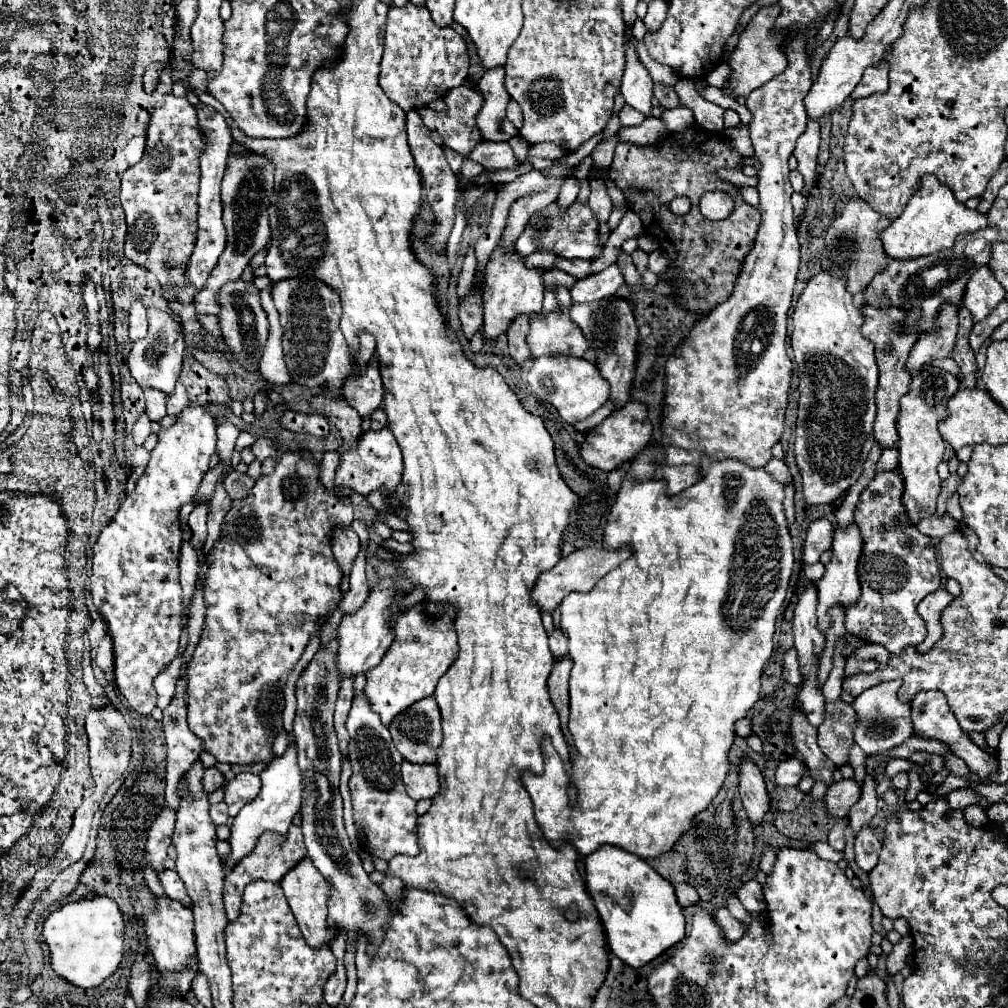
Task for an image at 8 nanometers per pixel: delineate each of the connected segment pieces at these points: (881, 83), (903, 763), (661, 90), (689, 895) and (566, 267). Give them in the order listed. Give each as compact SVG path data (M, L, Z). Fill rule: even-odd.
M883 60L877 67L865 69L860 84L854 88L850 98L864 98L876 92L886 92L888 90L888 62Z
M896 758L896 760L892 760L892 762L886 766L886 774L888 774L890 778L894 778L894 776L900 774L900 772L908 772L908 768L910 768L910 762L908 762L908 760Z
M654 82L654 96L658 98L658 102L662 106L678 106L678 96L676 96L676 92L674 92L672 86Z
M676 884L676 886L674 886L674 890L676 890L678 904L680 904L682 908L696 906L696 904L700 902L700 898L698 898L698 892L696 892L692 886L688 886L688 884Z
M556 258L556 268L568 272L576 280L582 280L582 278L592 274L592 268L590 268L588 260L562 260L562 258Z

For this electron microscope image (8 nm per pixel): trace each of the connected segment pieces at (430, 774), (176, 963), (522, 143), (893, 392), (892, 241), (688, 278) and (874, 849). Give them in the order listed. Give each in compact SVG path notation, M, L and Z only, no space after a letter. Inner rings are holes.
M404 760L402 762L402 780L404 780L406 792L414 800L434 798L440 790L436 764L412 764L412 762Z
M138 888L138 902L140 902L140 908L136 910L136 914L144 918L144 940L160 972L182 972L188 966L194 968L196 948L194 948L192 910L170 898L158 898L148 888Z
M518 134L517 136L512 137L508 141L508 143L510 144L511 148L513 149L517 160L521 164L523 164L526 160L528 150L530 147L530 144L528 143L528 141L526 139L522 138L522 136L520 136L520 134Z
M882 306L882 308L864 308L862 310L864 314L864 324L862 324L862 334L864 338L868 338L874 348L876 348L876 362L878 362L878 372L880 372L880 382L878 382L878 388L876 388L876 418L874 418L874 440L878 442L878 446L882 450L886 448L896 448L898 444L898 432L896 432L896 416L900 412L900 398L904 394L908 394L908 388L910 388L910 378L912 374L906 370L906 360L908 360L908 354L912 350L912 346L916 344L916 336L898 336L894 330L892 330L892 324L914 324L918 320L918 310L914 312L904 312L896 306Z
M924 176L922 188L914 192L904 212L896 220L892 220L886 230L880 232L884 250L886 254L890 254L890 258L912 260L920 256L930 256L944 248L954 246L956 236L988 226L988 218L985 214L980 214L976 209L969 209L963 203L959 204L950 188L944 186L938 190L938 184L940 182L934 176Z
M694 124L684 132L668 134L654 146L634 146L630 142L618 142L616 146L610 178L626 196L630 210L640 216L644 230L658 240L660 248L668 256L668 270L658 278L678 284L676 296L682 298L678 304L698 316L706 316L710 308L730 298L730 290L734 290L734 282L738 280L738 270L742 270L742 258L752 250L758 222L762 222L758 208L746 204L740 196L740 188L724 182L716 172L720 168L742 170L742 160L744 156L718 134L704 134ZM708 190L734 194L736 206L728 218L712 222L702 216L699 201ZM676 196L690 198L692 210L688 214L676 216L670 212L668 204Z
M862 828L860 834L854 840L854 852L856 852L856 864L864 870L870 872L878 864L878 854L880 854L880 840L872 832L872 828Z

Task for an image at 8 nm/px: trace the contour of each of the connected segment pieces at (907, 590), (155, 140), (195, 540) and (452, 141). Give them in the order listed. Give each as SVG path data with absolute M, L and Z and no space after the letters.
M884 472L878 474L868 488L860 494L860 502L856 506L856 524L862 528L864 536L864 554L860 560L858 580L860 580L860 598L846 610L846 630L850 636L858 640L868 640L882 644L890 654L900 654L906 646L918 646L926 638L926 626L920 618L916 606L918 602L936 592L940 588L940 570L936 562L936 548L932 544L930 536L924 536L908 522L908 516L902 508L902 478L896 472Z
M168 94L164 104L154 108L146 134L146 146L148 148L142 160L120 176L120 202L128 224L124 254L128 260L150 270L158 278L164 298L180 316L186 348L191 351L199 349L204 343L204 329L196 318L194 304L180 304L178 298L174 298L174 290L186 286L184 270L196 242L196 198L200 182L198 162L204 140L198 128L196 110L186 98Z
M208 502L200 504L198 508L194 508L190 518L188 518L188 526L192 530L190 544L192 544L194 550L198 550L206 540L206 512L208 512Z
M466 86L466 106L452 106L452 110L434 112L430 108L418 110L424 126L432 132L438 132L444 140L444 146L452 148L458 154L468 156L470 150L482 140L480 130L476 126L476 116L482 108L482 96Z

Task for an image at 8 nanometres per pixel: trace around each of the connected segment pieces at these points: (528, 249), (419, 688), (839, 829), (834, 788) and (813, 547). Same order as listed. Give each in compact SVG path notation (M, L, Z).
M530 226L520 234L520 238L516 240L516 246L514 246L518 256L526 258L528 254L532 254L532 252L534 252L534 244L530 244L530 240L532 240L532 236L534 236L534 234L536 234L536 232L534 232Z
M422 602L410 606L402 616L398 616L396 624L394 624L394 642L388 648L388 652L384 654L382 662L370 670L370 674L366 674L366 694L370 700L370 706L374 712L380 714L380 720L388 726L390 720L402 712L404 708L408 708L410 704L432 696L436 690L436 682L438 678L450 668L450 664L456 660L456 630L452 626L454 622L454 608L450 610L442 610L442 614L426 614L426 610L422 610Z
M836 820L836 824L834 824L832 830L830 830L830 836L828 836L828 844L830 844L834 850L844 850L844 846L846 846L844 830L846 830L846 822L844 822L844 820Z
M844 778L834 782L826 792L826 806L834 818L846 818L848 810L860 800L862 786L856 784L854 778Z
M818 520L810 526L806 540L804 540L804 548L802 548L802 564L816 564L820 560L820 554L824 550L830 550L832 546L832 530L834 524L830 520Z

